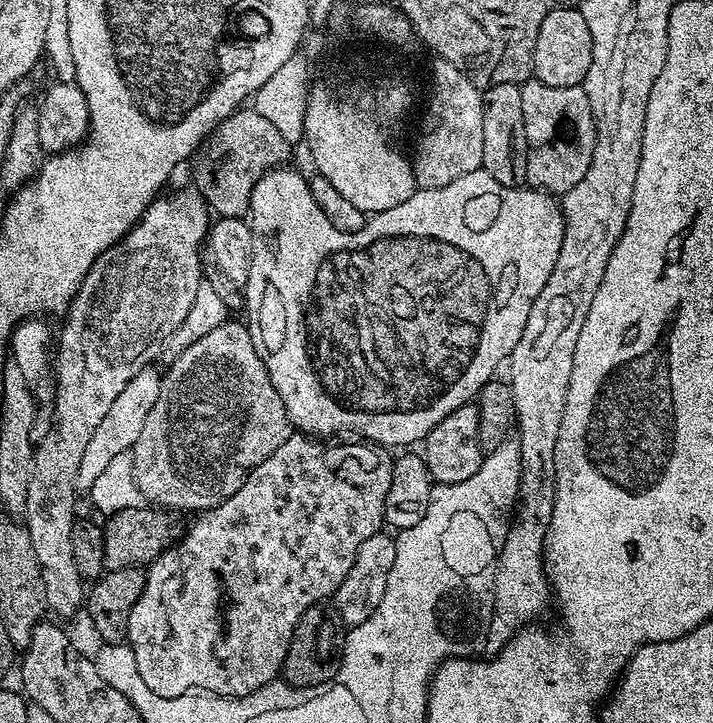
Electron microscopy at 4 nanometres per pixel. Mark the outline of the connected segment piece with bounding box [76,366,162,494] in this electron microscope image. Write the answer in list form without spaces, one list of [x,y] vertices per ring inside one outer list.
[[[149,366],[141,370],[126,385],[126,390],[114,398],[110,410],[106,413],[106,418],[102,418],[102,423],[98,425],[98,430],[90,437],[90,442],[86,446],[86,451],[82,454],[82,463],[78,466],[78,478],[76,479],[76,490],[80,494],[88,494],[97,477],[101,477],[106,466],[118,454],[131,452],[138,442],[138,437],[142,434],[142,426],[146,426],[146,417],[150,410],[154,410],[154,402],[158,402],[160,393],[161,373],[155,372],[155,367]]]

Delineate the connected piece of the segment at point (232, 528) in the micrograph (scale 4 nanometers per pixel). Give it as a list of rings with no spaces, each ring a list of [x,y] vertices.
[[[307,434],[289,436],[266,462],[262,462],[253,470],[246,482],[226,502],[216,508],[205,510],[195,517],[196,520],[185,531],[184,535],[172,545],[165,548],[161,556],[147,565],[144,578],[144,589],[134,602],[134,610],[130,610],[130,622],[126,642],[132,648],[134,662],[138,666],[138,674],[142,674],[142,682],[154,694],[162,698],[187,696],[199,690],[213,696],[239,698],[248,696],[254,690],[273,683],[281,675],[286,658],[286,650],[290,646],[290,638],[294,634],[294,626],[298,626],[298,618],[310,610],[310,606],[327,601],[336,593],[340,583],[350,574],[350,566],[354,566],[358,546],[366,542],[375,532],[385,527],[384,507],[386,494],[390,491],[390,474],[392,473],[393,457],[387,456],[383,447],[371,442],[364,444],[336,444],[340,442],[325,442]]]

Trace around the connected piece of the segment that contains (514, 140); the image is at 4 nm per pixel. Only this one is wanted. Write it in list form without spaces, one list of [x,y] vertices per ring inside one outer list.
[[[499,84],[483,89],[482,167],[494,182],[519,188],[526,181],[526,126],[522,122],[522,94],[518,84]]]

